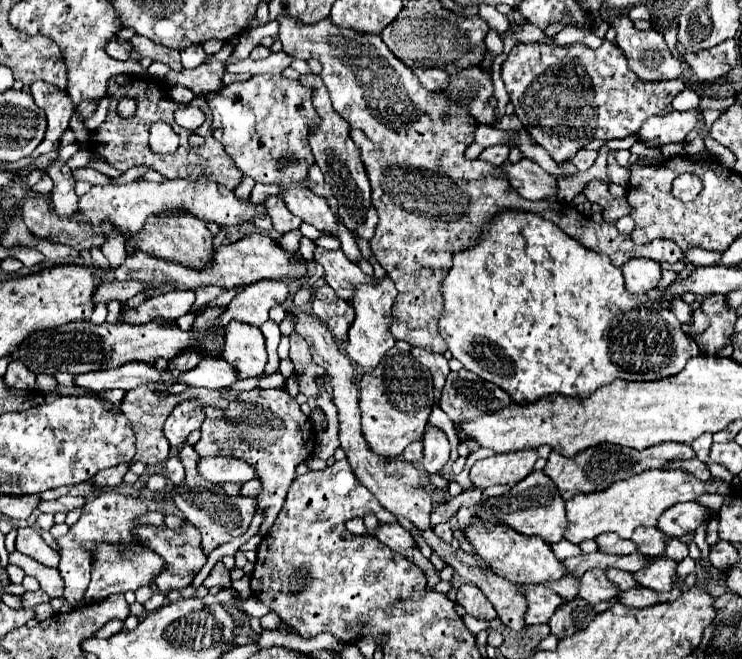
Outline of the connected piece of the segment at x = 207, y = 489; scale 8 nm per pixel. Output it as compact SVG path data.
M185 444L183 446L183 466L185 466L185 480L183 484L173 488L173 502L175 506L185 514L185 518L201 532L201 550L205 556L209 556L217 546L229 542L231 538L237 538L247 532L253 514L257 510L257 500L255 498L245 498L245 496L227 496L219 484L205 482L197 470L199 454L193 450L193 446Z

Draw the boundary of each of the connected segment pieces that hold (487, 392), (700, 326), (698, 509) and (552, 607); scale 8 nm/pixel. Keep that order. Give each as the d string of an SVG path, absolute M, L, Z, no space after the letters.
M469 370L451 372L441 390L439 408L449 414L449 418L457 424L461 420L479 418L483 414L491 414L511 404L511 396L497 388L495 384L485 382L477 374Z
M699 309L699 316L697 314L697 321L693 325L682 324L683 331L691 337L702 334L708 327L709 320L707 316Z
M683 502L665 510L655 528L665 532L667 536L679 538L683 534L695 532L697 526L707 524L707 518L711 518L711 514L703 506L699 506L697 502Z
M523 586L523 588L525 588L527 602L529 602L529 610L525 614L525 622L529 626L549 622L549 618L555 614L555 610L565 604L565 600L561 596L557 596L553 590L549 590L545 586Z

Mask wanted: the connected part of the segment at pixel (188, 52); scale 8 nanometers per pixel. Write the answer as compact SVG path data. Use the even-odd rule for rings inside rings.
M193 44L193 46L189 46L189 48L185 48L185 50L181 52L181 64L183 64L185 68L195 68L195 66L203 64L205 56L207 56L207 54L203 52L203 48L201 48L199 44Z

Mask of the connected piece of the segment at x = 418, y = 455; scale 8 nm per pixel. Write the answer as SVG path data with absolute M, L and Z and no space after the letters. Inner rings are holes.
M421 442L409 444L407 450L403 452L403 460L411 462L411 464L417 464L421 458L423 458L423 444L421 444Z

